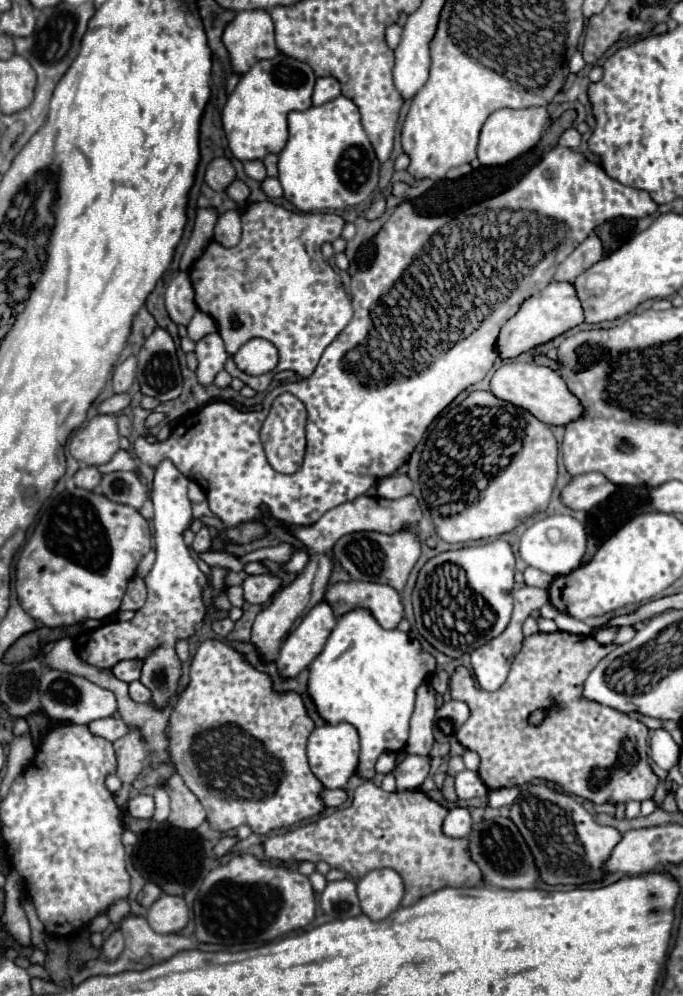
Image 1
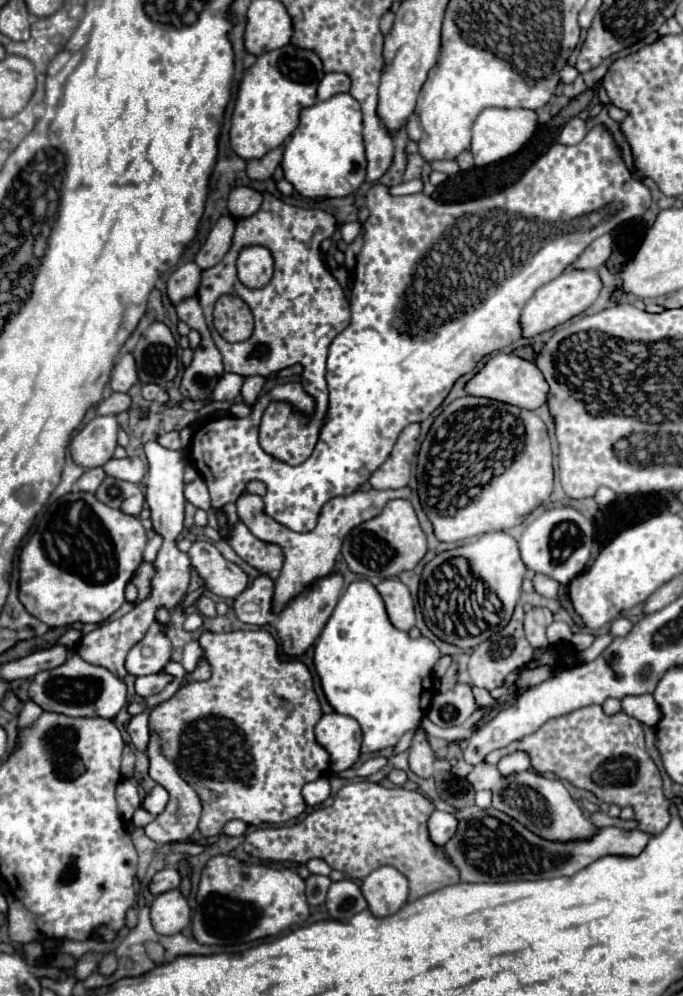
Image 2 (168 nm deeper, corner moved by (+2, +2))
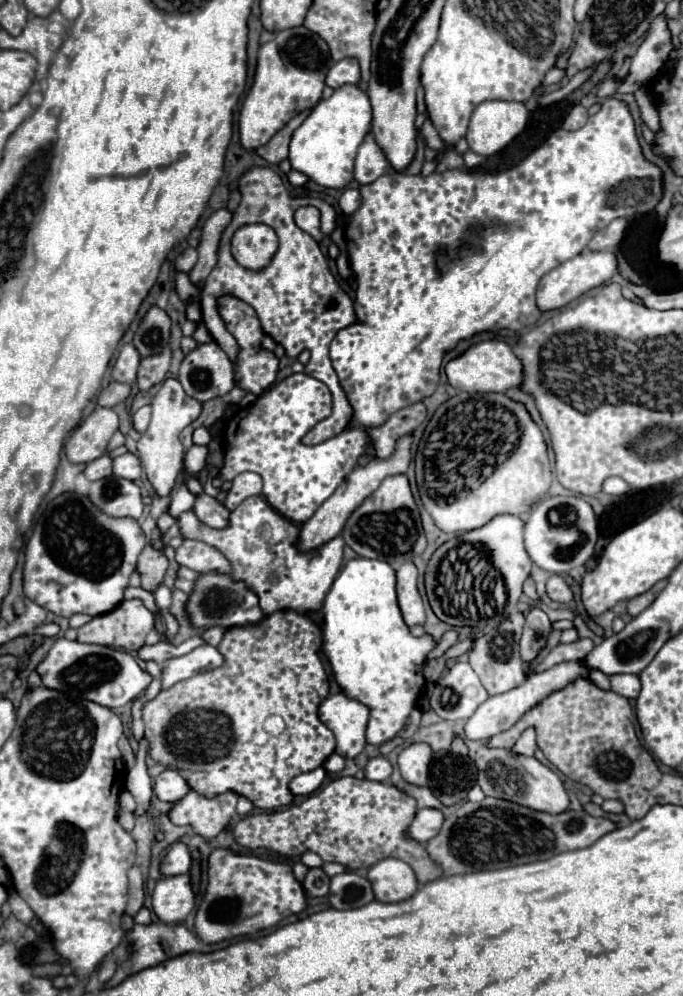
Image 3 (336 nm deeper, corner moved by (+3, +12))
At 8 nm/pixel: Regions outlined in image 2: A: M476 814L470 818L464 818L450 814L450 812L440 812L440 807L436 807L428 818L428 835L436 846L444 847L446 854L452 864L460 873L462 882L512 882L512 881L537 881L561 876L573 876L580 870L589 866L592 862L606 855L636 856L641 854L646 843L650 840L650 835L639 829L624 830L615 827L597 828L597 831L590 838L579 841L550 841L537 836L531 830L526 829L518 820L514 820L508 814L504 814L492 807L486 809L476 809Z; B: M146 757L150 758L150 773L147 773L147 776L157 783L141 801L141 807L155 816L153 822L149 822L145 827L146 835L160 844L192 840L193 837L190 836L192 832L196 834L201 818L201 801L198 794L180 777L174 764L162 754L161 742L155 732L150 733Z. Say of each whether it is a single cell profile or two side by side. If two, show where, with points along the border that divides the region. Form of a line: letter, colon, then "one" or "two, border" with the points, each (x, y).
A: two, border (459, 818), (455, 832), (444, 846)
B: two, border (157, 785), (159, 784), (166, 791), (168, 798), (164, 809), (155, 816)

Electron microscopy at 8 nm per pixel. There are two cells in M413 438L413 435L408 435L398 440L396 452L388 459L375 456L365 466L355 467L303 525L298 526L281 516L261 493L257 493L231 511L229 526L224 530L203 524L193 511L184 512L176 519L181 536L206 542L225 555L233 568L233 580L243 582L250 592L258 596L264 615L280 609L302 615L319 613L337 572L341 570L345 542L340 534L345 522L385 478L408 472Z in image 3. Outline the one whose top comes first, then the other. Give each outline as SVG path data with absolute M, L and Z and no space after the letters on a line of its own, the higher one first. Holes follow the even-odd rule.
M408 435L398 440L396 452L388 459L372 457L365 466L358 465L351 473L347 474L343 482L335 489L335 492L325 502L322 502L315 514L307 522L299 526L296 548L301 552L308 552L320 548L322 544L333 540L333 538L337 538L341 534L349 516L379 488L385 478L400 474L405 475L410 465L410 446L413 438L413 435Z
M261 493L246 498L232 510L229 526L224 530L215 530L203 524L193 511L178 516L176 523L183 539L206 542L228 558L233 568L233 580L243 582L250 592L258 596L258 604L264 615L280 609L302 615L319 613L337 572L341 570L345 546L341 535L315 550L299 551L296 542L300 527L281 516Z

